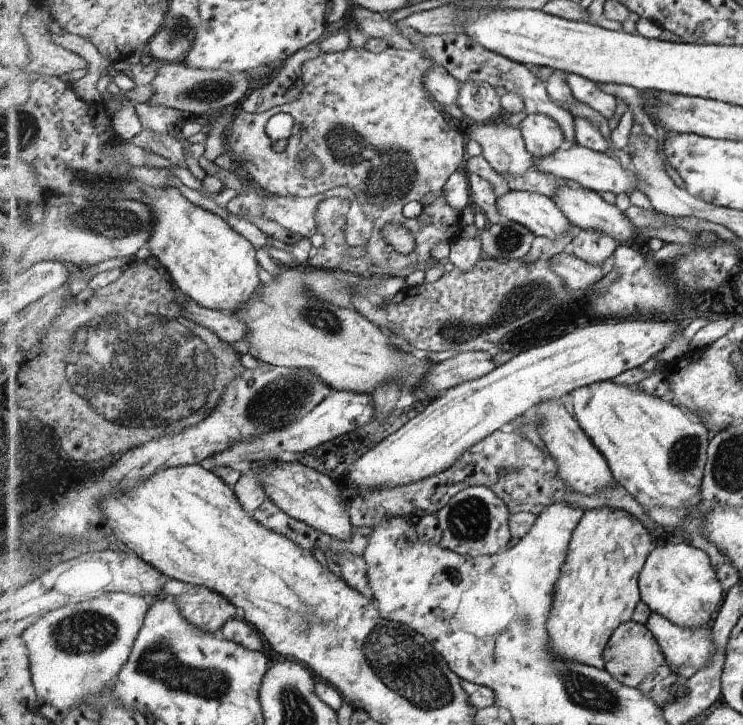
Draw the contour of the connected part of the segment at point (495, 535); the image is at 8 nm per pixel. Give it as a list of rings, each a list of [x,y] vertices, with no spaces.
[[[474,486],[458,492],[437,514],[422,517],[417,524],[417,532],[420,541],[433,542],[462,555],[493,556],[503,553],[509,546],[512,536],[509,526],[511,514],[494,489]]]

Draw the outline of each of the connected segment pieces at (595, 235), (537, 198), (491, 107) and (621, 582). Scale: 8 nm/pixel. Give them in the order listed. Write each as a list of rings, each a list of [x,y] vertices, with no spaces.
[[[589,228],[581,229],[573,238],[569,250],[591,266],[603,266],[614,255],[618,246],[619,243],[613,236]]]
[[[512,190],[497,200],[497,212],[513,222],[527,226],[537,237],[557,240],[572,232],[570,218],[547,194]]]
[[[460,82],[457,105],[474,122],[495,122],[505,116],[501,98],[489,82]]]
[[[606,505],[585,512],[582,523],[575,528],[571,539],[570,554],[563,564],[561,578],[555,584],[553,610],[547,623],[547,632],[551,634],[551,648],[559,652],[563,660],[575,660],[579,664],[589,664],[601,670],[606,668],[604,652],[607,643],[621,624],[631,620],[637,604],[641,602],[640,576],[653,551],[654,544],[647,527],[631,512]]]

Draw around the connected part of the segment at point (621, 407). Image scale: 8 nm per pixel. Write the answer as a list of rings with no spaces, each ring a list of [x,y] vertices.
[[[607,380],[578,388],[570,396],[581,428],[606,456],[616,480],[643,504],[643,508],[647,508],[651,520],[665,528],[681,528],[682,519],[691,508],[700,508],[703,500],[702,484],[712,431],[701,420],[687,418],[679,406],[641,391],[637,384],[629,386]]]

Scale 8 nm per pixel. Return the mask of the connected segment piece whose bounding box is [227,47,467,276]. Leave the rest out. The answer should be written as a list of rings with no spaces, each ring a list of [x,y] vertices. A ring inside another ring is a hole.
[[[355,47],[343,52],[323,53],[319,58],[308,60],[303,64],[305,90],[301,98],[296,98],[291,104],[273,107],[264,113],[249,113],[243,108],[236,112],[231,132],[227,136],[230,149],[246,163],[251,178],[269,195],[311,198],[316,194],[345,186],[357,194],[356,200],[373,222],[371,239],[364,246],[365,254],[355,258],[351,256],[351,252],[347,252],[349,246],[345,240],[345,220],[351,208],[351,201],[341,195],[330,195],[321,200],[321,204],[317,204],[315,211],[315,222],[317,222],[317,233],[327,238],[327,242],[325,246],[317,248],[316,255],[310,261],[314,269],[350,271],[359,276],[365,276],[367,270],[375,265],[390,268],[393,274],[398,275],[410,271],[417,264],[434,263],[431,252],[435,246],[443,242],[454,242],[457,240],[455,239],[457,234],[464,235],[465,229],[461,224],[462,212],[451,208],[451,204],[446,199],[446,192],[443,190],[451,176],[464,168],[467,159],[465,135],[463,136],[463,129],[445,114],[427,90],[425,83],[427,70],[431,70],[435,65],[435,62],[427,56],[427,52],[420,48],[405,50],[387,47],[380,53],[373,53],[363,47]],[[279,113],[291,114],[300,128],[299,132],[287,141],[285,150],[275,152],[273,140],[267,136],[265,126],[271,120],[271,116]],[[301,150],[309,152],[309,156],[302,160],[299,159]],[[311,160],[321,162],[323,166],[323,174],[317,178],[305,176],[304,164]],[[426,194],[434,196],[435,200],[431,204],[422,205],[423,210],[420,215],[431,219],[428,225],[422,226],[419,224],[418,217],[403,216],[403,208],[412,201],[420,203],[421,198]],[[387,222],[399,222],[413,232],[417,240],[417,248],[411,254],[401,254],[395,250],[395,246],[387,242],[387,238],[383,236],[383,226]]]

